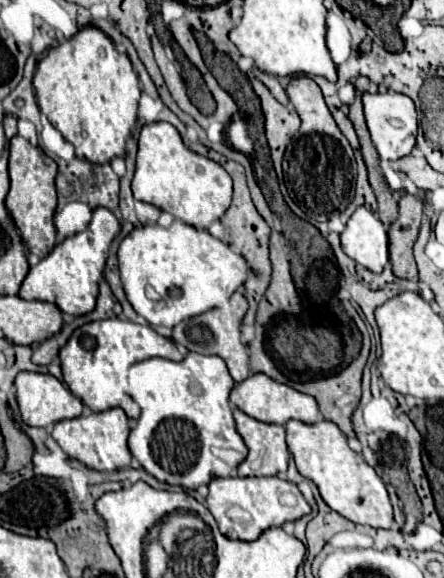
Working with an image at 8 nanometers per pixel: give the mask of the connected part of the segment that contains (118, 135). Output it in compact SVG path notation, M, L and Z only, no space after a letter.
M95 26L81 28L73 38L51 48L39 62L33 88L39 110L73 144L79 158L91 164L105 164L113 158L125 158L125 142L137 122L139 80L129 58L117 52L115 44Z

